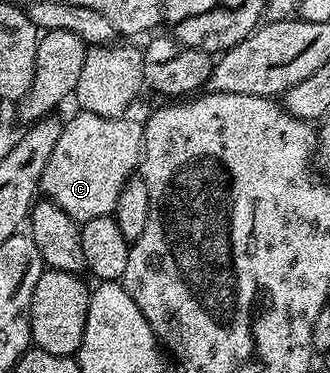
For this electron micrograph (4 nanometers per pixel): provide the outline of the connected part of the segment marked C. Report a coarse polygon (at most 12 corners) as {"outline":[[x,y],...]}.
{"outline":[[81,110],[40,193],[76,222],[110,216],[140,167],[142,123]]}

